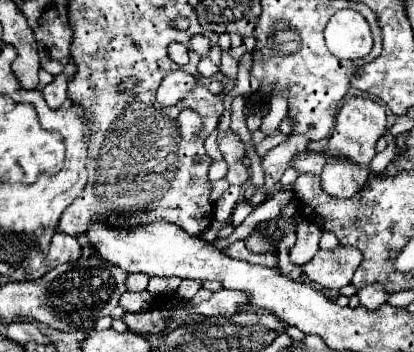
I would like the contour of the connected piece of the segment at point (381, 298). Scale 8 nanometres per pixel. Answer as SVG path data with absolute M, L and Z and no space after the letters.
M380 283L366 285L366 287L358 289L356 295L358 295L358 299L360 299L360 305L366 307L366 309L370 309L370 311L372 311L372 309L378 309L378 307L384 305L386 299L388 299L388 293L384 291L384 287L382 287Z

